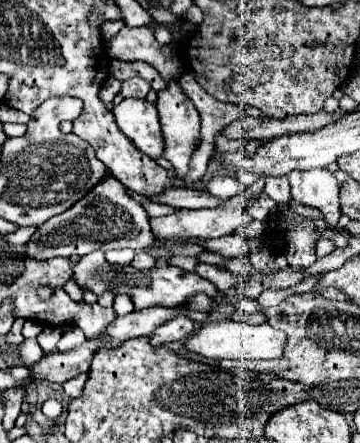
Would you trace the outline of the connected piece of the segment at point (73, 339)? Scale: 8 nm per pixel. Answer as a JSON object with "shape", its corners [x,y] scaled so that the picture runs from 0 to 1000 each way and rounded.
{"shape":[[[197,740],[197,745],[186,745],[186,749],[169,758],[169,767],[164,767],[164,777],[158,777],[158,790],[169,790],[169,795],[203,790],[208,781],[219,781],[219,772],[236,772],[231,749],[225,749],[219,740]]]}

